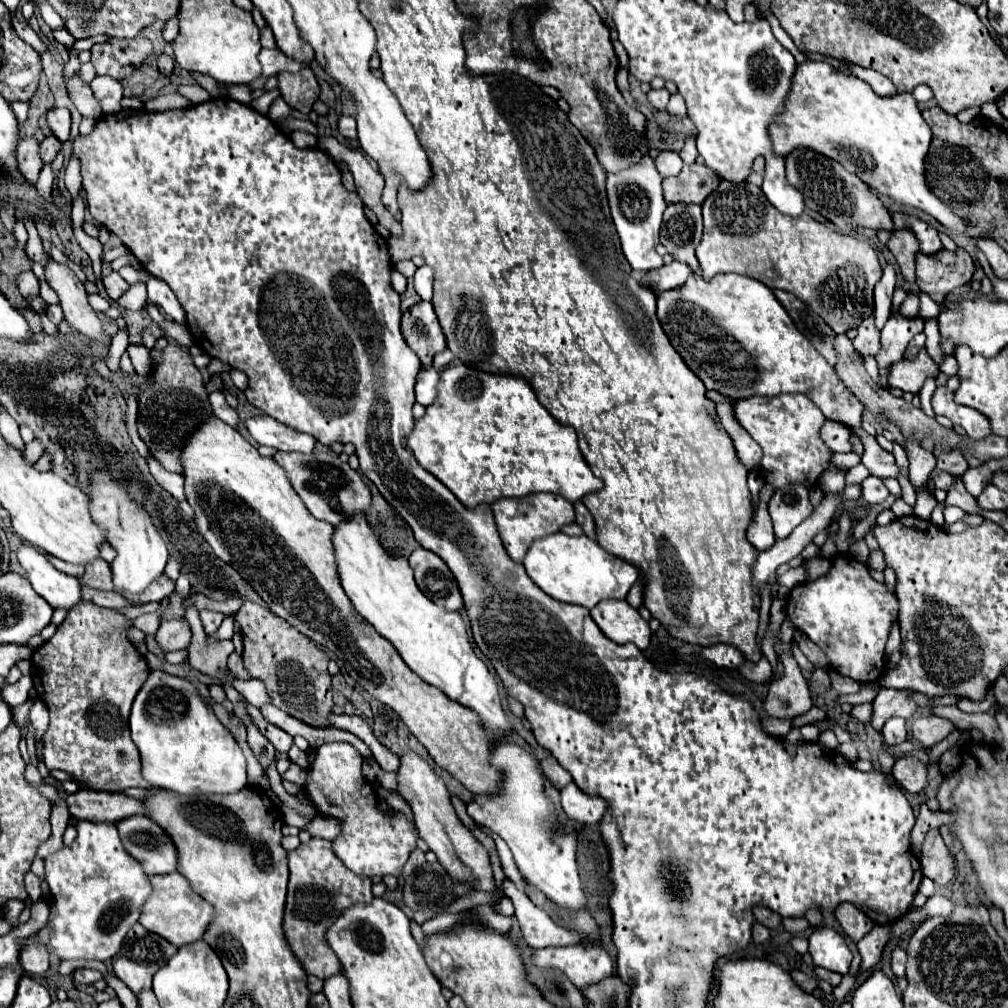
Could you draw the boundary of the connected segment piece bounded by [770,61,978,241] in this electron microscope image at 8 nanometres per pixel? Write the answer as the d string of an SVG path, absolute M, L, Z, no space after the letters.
M806 61L806 63L798 65L798 69L794 73L794 83L792 83L790 101L786 103L786 113L782 113L782 117L778 117L778 121L774 121L774 125L770 125L770 135L774 141L774 151L778 155L786 157L796 147L814 149L814 151L842 163L842 167L846 171L858 175L868 187L876 189L878 193L888 195L890 199L898 201L906 207L920 209L920 211L932 215L936 221L940 221L954 235L962 235L970 241L978 241L976 237L970 237L966 233L970 223L964 221L962 217L958 217L956 213L952 213L950 207L942 199L938 199L932 193L932 189L928 187L926 155L930 149L932 131L930 131L928 123L922 119L912 93L896 93L894 97L878 97L870 89L870 85L860 81L858 77L840 73L840 71L832 69L828 63Z

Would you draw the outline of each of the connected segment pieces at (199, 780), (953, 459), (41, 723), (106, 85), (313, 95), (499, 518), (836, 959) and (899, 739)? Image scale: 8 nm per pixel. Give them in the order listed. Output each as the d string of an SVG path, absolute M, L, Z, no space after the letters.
M152 671L134 699L132 741L140 751L142 777L180 795L236 793L246 787L246 757L230 729L214 715L194 685L182 677Z
M958 450L942 453L936 457L936 461L936 467L932 473L952 472L954 470L954 476L959 477L969 468L965 457Z
M42 699L34 701L34 707L30 709L30 721L32 721L34 729L36 729L36 741L38 741L44 735L46 727L48 727L48 709L46 709Z
M98 75L92 79L90 89L102 107L102 115L116 115L122 111L122 105L120 105L122 85L120 85L120 81L116 81L110 76Z
M302 67L298 73L278 73L278 91L282 99L300 113L310 113L318 101L320 85L310 67Z
M534 493L520 499L498 499L496 503L492 503L492 511L494 511L494 519L498 525L498 533L504 543L504 549L510 555L510 559L516 563L522 563L524 555L528 553L530 545L536 539L558 533L564 525L570 525L576 521L574 505L564 497L550 495L550 493Z
M818 927L812 931L808 941L810 941L810 955L814 959L814 965L840 975L848 973L852 953L840 933L836 933L834 929Z
M890 719L886 721L884 729L882 729L882 737L884 737L884 743L886 745L898 745L898 743L904 743L908 733L906 733L906 727L904 727L904 721L902 719Z

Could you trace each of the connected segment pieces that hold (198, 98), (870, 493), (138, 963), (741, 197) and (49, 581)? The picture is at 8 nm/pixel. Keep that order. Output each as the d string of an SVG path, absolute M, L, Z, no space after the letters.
M186 85L186 87L178 87L178 93L182 93L184 97L188 97L192 103L204 103L206 99L212 99L210 93L206 89L202 89L200 85Z
M866 477L862 481L862 497L866 503L870 505L876 505L876 503L882 503L886 501L890 495L890 491L886 489L886 485L882 483L882 479L876 479L876 477Z
M138 923L130 929L118 957L112 959L112 967L116 977L124 981L134 995L140 995L144 989L152 989L154 973L164 967L176 951L178 947Z
M720 181L718 189L710 193L710 197L706 197L706 201L702 203L702 215L704 235L700 245L696 247L696 257L702 269L700 275L706 281L718 273L750 275L768 287L794 293L798 299L810 305L810 309L818 313L834 333L846 333L848 329L858 327L866 317L872 315L872 289L882 277L882 265L878 261L876 249L870 243L836 233L806 213L802 213L800 217L782 215L778 209L770 205L762 189L748 181Z
M22 545L18 549L20 565L26 569L28 579L38 595L42 595L54 609L72 609L82 601L80 583L60 573L46 561L46 555L30 545Z

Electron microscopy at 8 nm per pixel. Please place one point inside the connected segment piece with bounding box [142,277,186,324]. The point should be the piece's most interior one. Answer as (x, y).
(158, 292)

